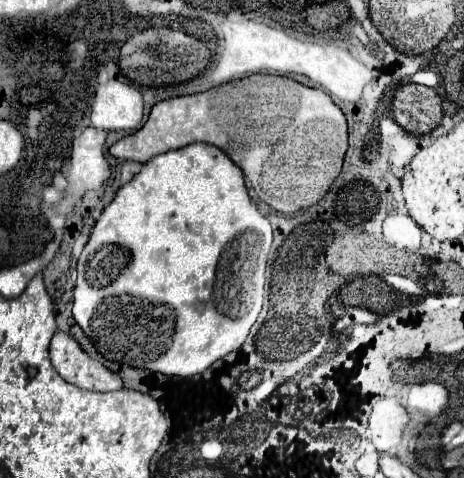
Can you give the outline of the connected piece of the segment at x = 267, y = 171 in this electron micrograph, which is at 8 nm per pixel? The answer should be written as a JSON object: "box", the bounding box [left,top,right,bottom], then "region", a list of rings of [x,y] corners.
{"box":[110,74,348,214],"region":[[[254,74],[242,80],[234,80],[228,88],[232,88],[232,112],[226,112],[226,108],[216,112],[212,110],[212,116],[208,110],[204,112],[202,106],[208,104],[206,92],[162,100],[150,110],[150,116],[140,130],[110,146],[110,154],[114,158],[136,160],[144,164],[162,152],[184,148],[192,142],[206,142],[224,150],[242,168],[246,180],[256,190],[258,198],[274,210],[290,214],[316,204],[340,174],[342,160],[348,150],[348,126],[342,110],[332,102],[326,92],[304,86],[284,76]]]}

